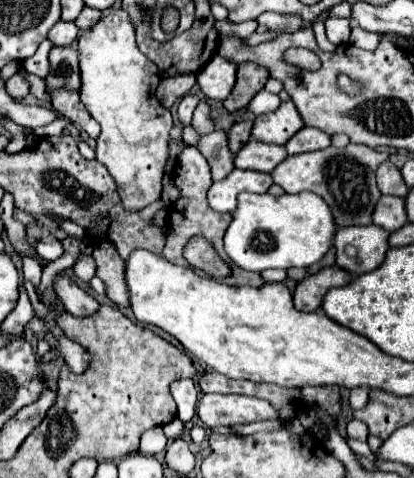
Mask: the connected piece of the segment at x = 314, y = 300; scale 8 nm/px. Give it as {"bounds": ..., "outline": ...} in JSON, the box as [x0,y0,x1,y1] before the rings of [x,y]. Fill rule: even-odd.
{"bounds":[294,265,350,311],"outline":[[[338,265],[332,267],[324,267],[318,273],[302,279],[296,285],[294,291],[294,307],[298,311],[316,311],[322,307],[322,299],[326,295],[328,289],[332,287],[342,287],[350,283],[350,273],[346,273],[346,269],[342,271]]]}

